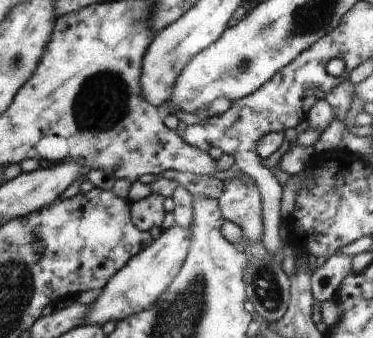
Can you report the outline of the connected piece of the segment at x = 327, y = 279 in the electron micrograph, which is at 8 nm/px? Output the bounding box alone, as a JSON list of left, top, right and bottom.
[311,255,352,301]

